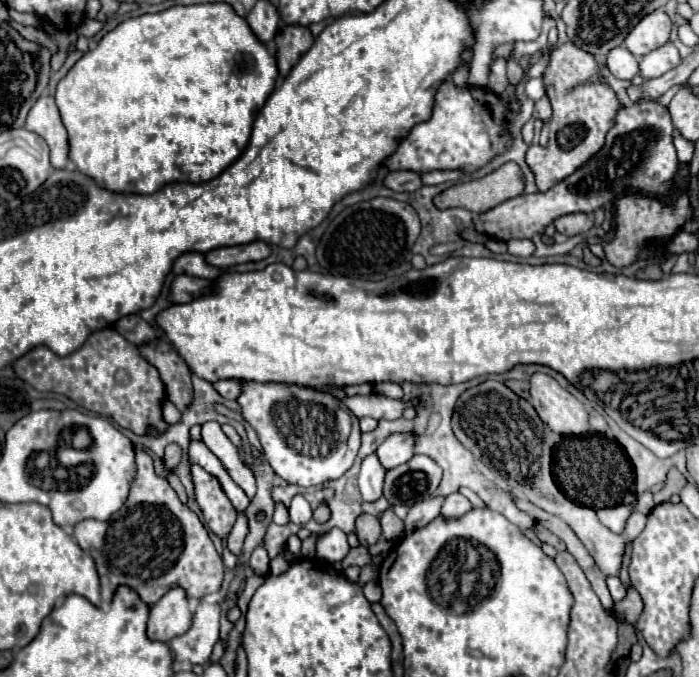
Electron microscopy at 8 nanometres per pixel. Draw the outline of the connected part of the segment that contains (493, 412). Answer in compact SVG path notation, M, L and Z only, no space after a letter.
M488 379L476 387L466 389L458 397L452 415L452 429L456 439L474 455L476 461L480 461L488 475L492 475L500 483L506 483L508 489L524 495L540 509L554 513L562 521L566 521L578 535L578 539L586 545L598 569L604 575L618 575L626 543L634 541L642 533L646 515L640 511L632 513L626 529L622 533L612 533L598 521L592 507L580 507L578 503L570 501L558 489L552 477L552 451L556 445L554 433L542 423L542 419L526 399L518 397L504 383Z

